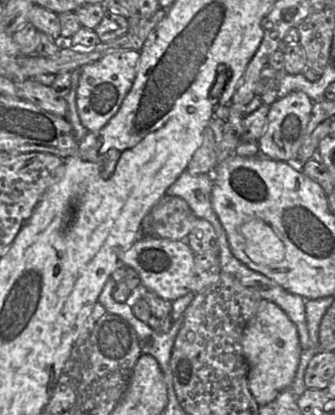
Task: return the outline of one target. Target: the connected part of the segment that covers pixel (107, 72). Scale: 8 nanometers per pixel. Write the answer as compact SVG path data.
M120 50L81 67L77 89L77 110L88 132L101 130L118 112L136 77L140 51Z

